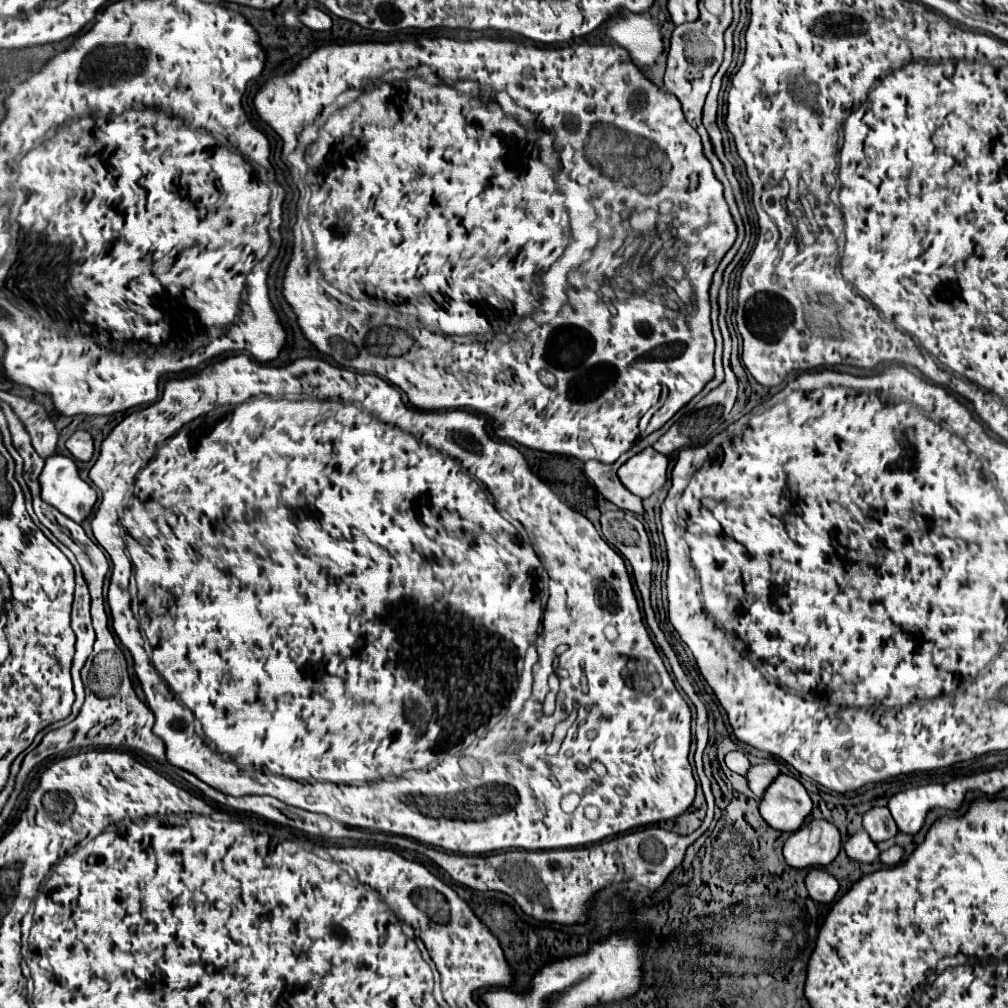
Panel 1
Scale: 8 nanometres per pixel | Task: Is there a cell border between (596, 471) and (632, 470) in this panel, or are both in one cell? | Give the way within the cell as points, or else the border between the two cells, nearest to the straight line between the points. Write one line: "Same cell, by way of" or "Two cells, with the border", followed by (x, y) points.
Two cells, with the border (630, 458), (618, 468), (617, 475), (620, 482), (632, 494), (635, 494), (643, 501)

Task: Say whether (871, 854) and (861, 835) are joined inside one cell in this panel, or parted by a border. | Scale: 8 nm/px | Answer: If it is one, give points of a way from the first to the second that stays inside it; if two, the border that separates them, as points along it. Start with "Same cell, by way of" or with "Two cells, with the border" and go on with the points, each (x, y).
Same cell, by way of (871, 850)

